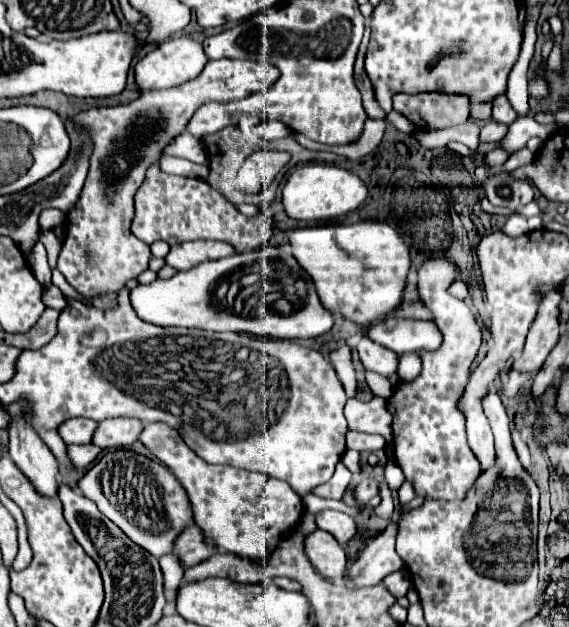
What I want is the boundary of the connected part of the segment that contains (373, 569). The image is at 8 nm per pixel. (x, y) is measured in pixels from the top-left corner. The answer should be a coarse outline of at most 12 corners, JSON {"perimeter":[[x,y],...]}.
{"perimeter":[[397,521],[363,549],[345,577],[351,589],[377,585],[403,567]]}

